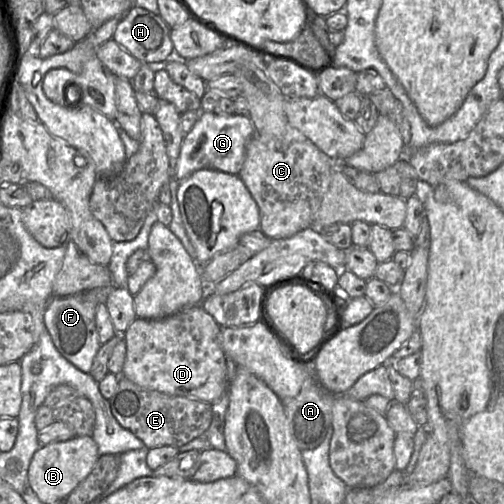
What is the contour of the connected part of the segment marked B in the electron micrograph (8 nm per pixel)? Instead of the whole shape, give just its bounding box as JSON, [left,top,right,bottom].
[28,436,99,501]

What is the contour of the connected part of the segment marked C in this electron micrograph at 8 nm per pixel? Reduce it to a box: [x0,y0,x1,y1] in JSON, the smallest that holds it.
[234,62,406,239]

